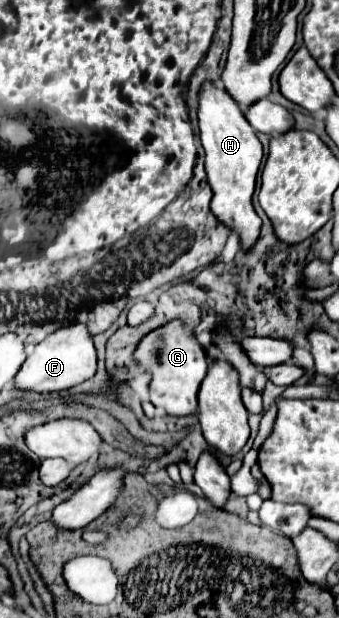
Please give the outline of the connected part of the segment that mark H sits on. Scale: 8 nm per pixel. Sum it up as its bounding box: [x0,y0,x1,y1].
[198,83,262,251]

